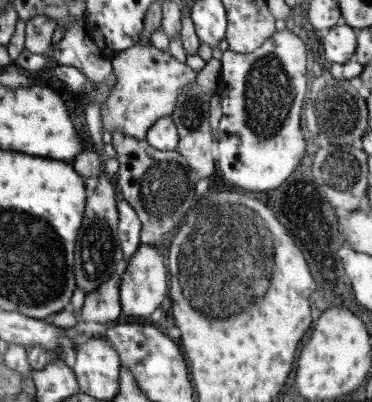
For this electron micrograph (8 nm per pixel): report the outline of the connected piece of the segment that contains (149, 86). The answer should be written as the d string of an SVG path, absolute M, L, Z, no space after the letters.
M136 45L116 51L109 60L115 84L100 104L101 129L108 133L120 131L124 137L144 141L151 125L161 117L172 113L177 93L187 83L194 83L196 73L172 59L168 51L156 49L152 45Z

